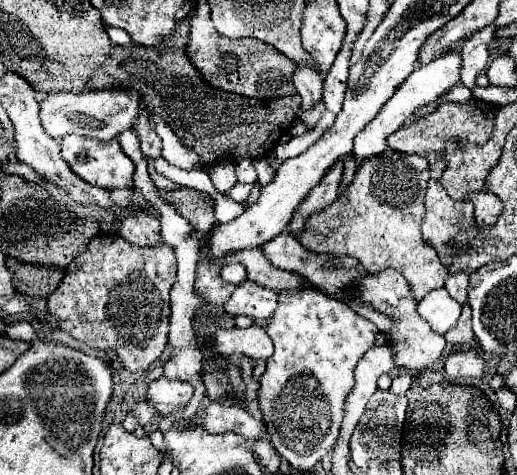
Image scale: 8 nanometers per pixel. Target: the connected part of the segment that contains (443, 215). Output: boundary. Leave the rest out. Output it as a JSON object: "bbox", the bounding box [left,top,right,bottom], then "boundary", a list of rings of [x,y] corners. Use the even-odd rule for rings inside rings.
{"bbox":[422,180,474,264],"boundary":[[[438,180],[428,182],[426,216],[422,236],[432,244],[444,264],[450,264],[450,244],[454,236],[474,224],[474,206],[470,202],[454,202]]]}

